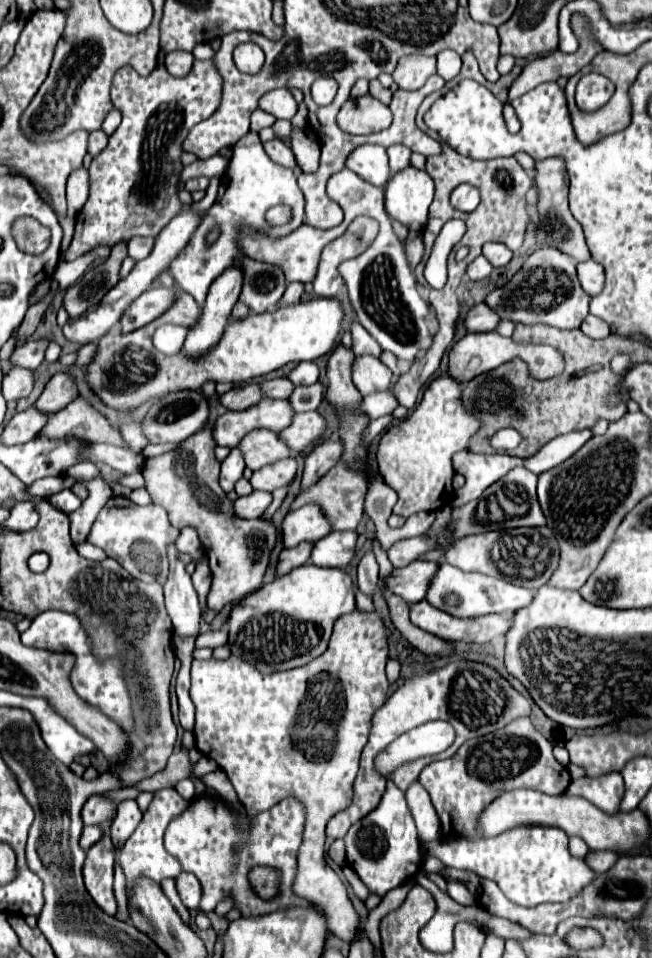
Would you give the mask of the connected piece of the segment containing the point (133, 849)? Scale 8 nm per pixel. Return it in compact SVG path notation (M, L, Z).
M165 788L165 790L155 792L155 798L153 798L149 810L143 814L141 824L131 834L131 838L125 842L125 846L121 850L121 856L119 856L119 862L121 862L125 878L127 878L127 890L129 892L133 890L135 878L139 878L139 876L147 876L147 878L151 878L151 880L155 880L159 884L161 884L163 878L177 878L179 876L181 866L163 848L163 834L165 834L171 818L175 818L175 814L181 814L185 806L187 806L187 800L181 798L173 788Z

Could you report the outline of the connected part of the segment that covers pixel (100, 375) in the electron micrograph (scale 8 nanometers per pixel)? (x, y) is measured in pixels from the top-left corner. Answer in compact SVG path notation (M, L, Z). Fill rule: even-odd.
M183 290L175 304L159 316L155 322L121 334L119 328L109 330L97 342L95 356L85 370L85 380L89 388L99 396L109 408L129 414L151 398L161 398L169 392L179 390L197 390L205 382L247 382L257 376L265 376L287 362L317 360L335 348L337 334L341 330L343 308L339 300L333 298L315 298L309 302L299 302L293 306L277 308L275 312L247 314L239 320L229 320L223 338L203 356L189 358L183 352L173 356L161 354L151 338L161 324L177 324L183 328L193 328L201 318L201 306Z

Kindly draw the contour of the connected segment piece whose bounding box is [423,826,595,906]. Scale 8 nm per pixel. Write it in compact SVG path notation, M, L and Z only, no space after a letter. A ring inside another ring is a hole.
M517 826L495 838L481 840L435 840L423 844L423 850L445 866L475 870L475 874L497 882L503 894L521 906L571 900L583 886L587 886L587 882L591 882L591 878L595 878L595 872L587 868L585 860L569 854L569 838L555 826Z

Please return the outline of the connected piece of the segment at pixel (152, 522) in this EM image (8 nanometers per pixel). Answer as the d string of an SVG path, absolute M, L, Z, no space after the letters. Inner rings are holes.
M113 496L99 512L89 534L89 542L103 548L107 556L115 558L133 578L165 584L169 575L168 547L179 534L180 530L171 525L167 512L161 506L135 506L129 498Z

